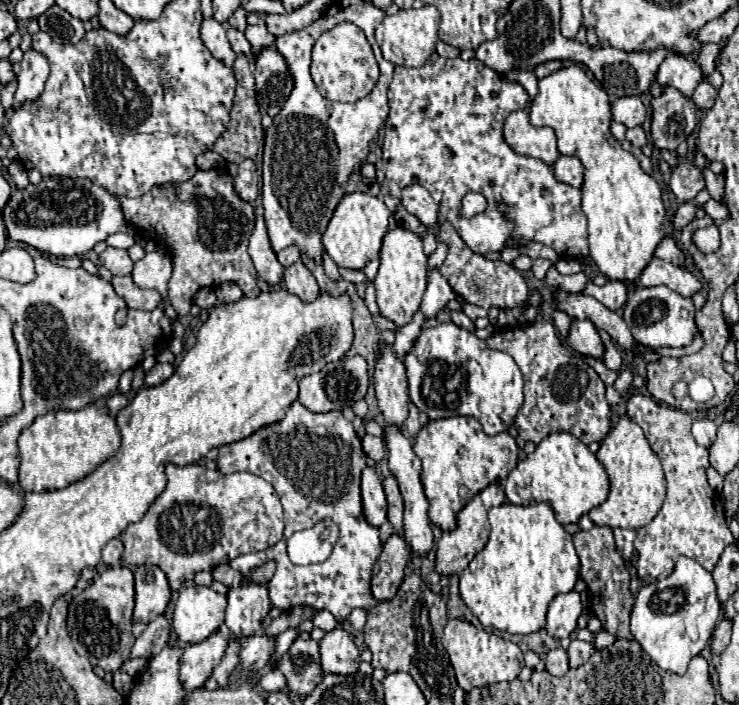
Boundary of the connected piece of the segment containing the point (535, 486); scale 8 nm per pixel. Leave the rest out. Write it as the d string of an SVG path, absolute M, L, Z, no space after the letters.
M552 433L540 441L534 453L518 461L506 479L506 499L514 505L530 505L534 501L548 503L560 525L578 523L592 507L608 499L608 477L596 455L574 435Z

